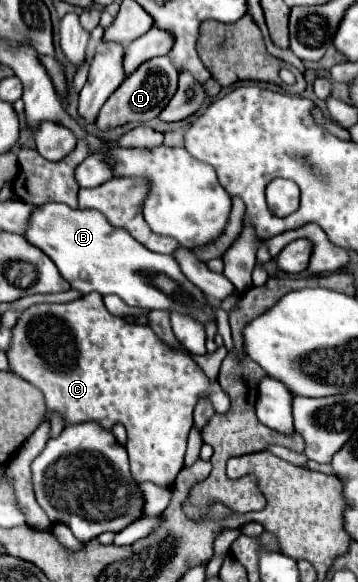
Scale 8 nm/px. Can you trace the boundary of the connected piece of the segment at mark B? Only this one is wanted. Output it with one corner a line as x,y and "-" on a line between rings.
56,202
42,204
32,212
26,240
44,250
70,286
82,294
116,294
128,306
144,310
176,310
192,316
202,326
216,322
214,304
182,274
174,256
148,250
122,228
112,228
96,210
72,210

